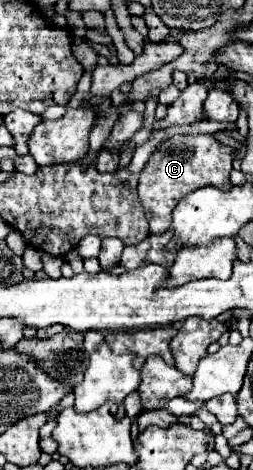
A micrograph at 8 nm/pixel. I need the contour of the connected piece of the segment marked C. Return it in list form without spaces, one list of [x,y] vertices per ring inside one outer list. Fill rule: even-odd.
[[[175,135],[163,141],[143,167],[137,187],[139,201],[149,221],[149,231],[157,235],[169,231],[171,213],[179,203],[179,199],[183,199],[187,193],[207,185],[215,185],[225,191],[231,189],[233,187],[229,181],[231,163],[233,163],[233,149],[219,143],[215,135]]]

